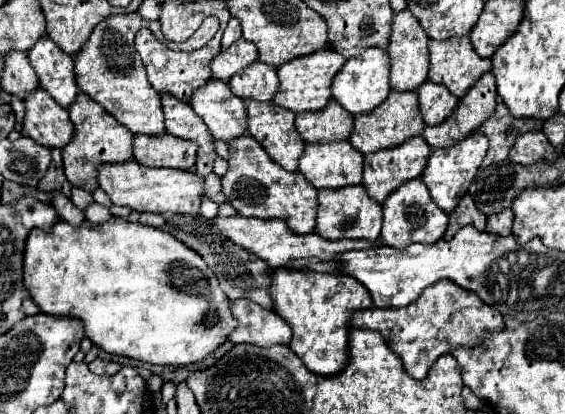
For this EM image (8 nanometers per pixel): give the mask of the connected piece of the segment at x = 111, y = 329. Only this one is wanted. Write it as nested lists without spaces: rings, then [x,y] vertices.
[[[119,216],[103,224],[85,220],[81,226],[59,220],[51,230],[31,230],[23,252],[23,284],[43,314],[77,318],[83,322],[85,336],[95,346],[109,354],[149,364],[189,366],[199,362],[223,344],[237,326],[229,310],[229,298],[199,254],[161,228],[143,226]]]

